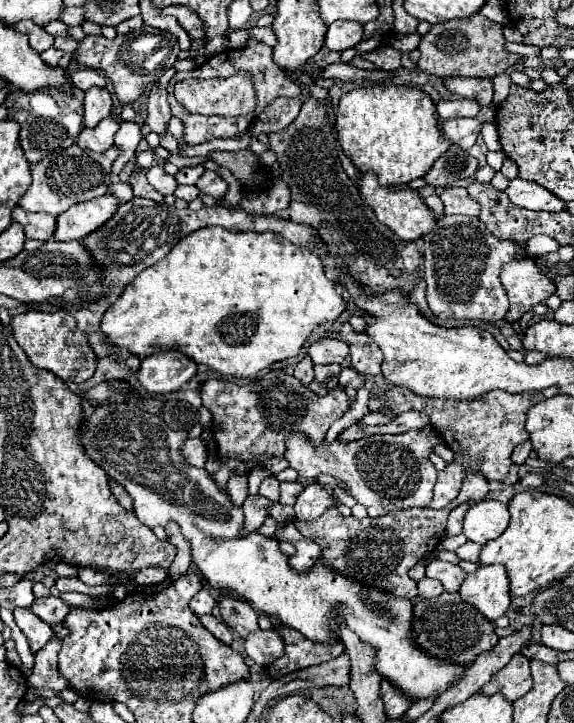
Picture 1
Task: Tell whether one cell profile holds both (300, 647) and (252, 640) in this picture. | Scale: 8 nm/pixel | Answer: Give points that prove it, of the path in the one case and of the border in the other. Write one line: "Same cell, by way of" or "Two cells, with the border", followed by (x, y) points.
Two cells, with the border (266, 669), (273, 661), (281, 658), (285, 652), (285, 642), (280, 633), (274, 628)

